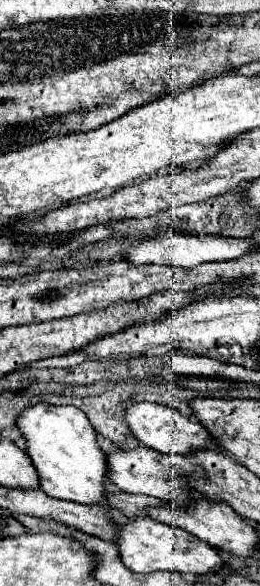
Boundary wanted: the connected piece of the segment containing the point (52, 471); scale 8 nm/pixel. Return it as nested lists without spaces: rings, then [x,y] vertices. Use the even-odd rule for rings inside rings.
[[[37,404],[19,416],[17,428],[27,440],[27,454],[39,470],[45,494],[85,506],[107,502],[107,454],[99,446],[95,428],[79,408]]]

